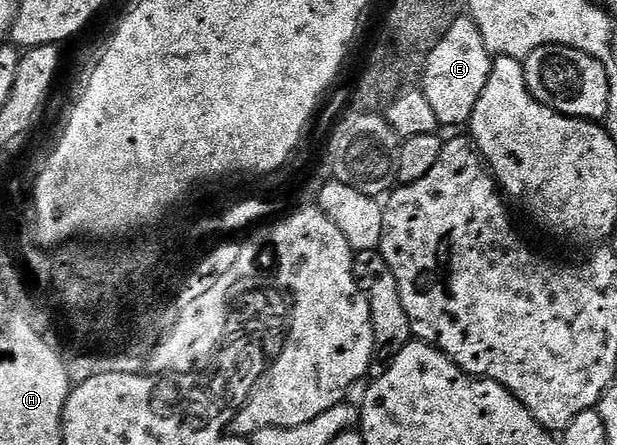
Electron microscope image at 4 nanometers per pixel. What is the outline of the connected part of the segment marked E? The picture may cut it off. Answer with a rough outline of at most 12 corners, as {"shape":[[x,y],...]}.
{"shape":[[470,16],[422,67],[440,127],[470,123],[493,55]]}

